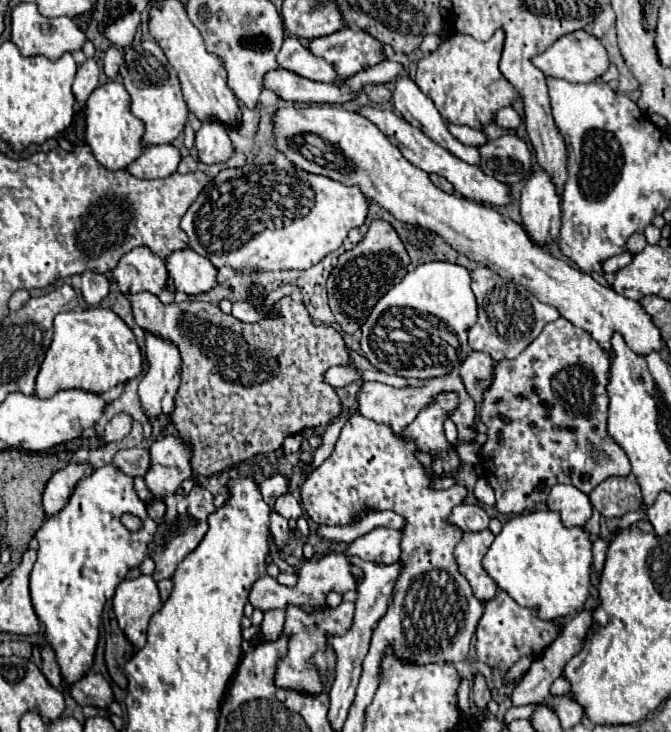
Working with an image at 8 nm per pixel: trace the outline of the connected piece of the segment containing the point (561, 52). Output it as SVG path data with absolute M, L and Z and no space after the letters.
M573 31L557 39L547 51L533 57L533 65L539 67L547 77L565 79L569 83L591 83L599 79L609 69L609 55L603 43L595 37L591 37L585 31Z

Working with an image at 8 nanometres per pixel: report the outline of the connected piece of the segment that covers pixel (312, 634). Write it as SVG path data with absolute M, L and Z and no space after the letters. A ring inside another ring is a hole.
M343 601L337 609L321 609L321 611L313 611L313 613L305 613L299 607L287 607L287 619L285 619L285 629L281 635L289 637L289 653L285 659L279 661L277 665L277 675L275 675L275 683L279 687L289 687L289 689L297 689L297 691L307 691L307 693L319 693L323 689L321 685L321 675L319 671L311 665L311 655L319 649L325 649L327 639L325 633L331 635L345 635L351 627L351 619L353 619L353 611L355 611L355 603Z

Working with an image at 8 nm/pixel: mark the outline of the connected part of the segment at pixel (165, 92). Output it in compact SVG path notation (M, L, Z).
M137 41L131 47L125 49L125 67L127 73L123 75L123 85L131 95L131 111L135 117L139 117L145 123L145 135L143 141L147 145L159 145L159 143L171 143L185 127L187 121L187 105L183 101L181 95L181 87L179 87L179 79L177 79L177 71L171 67L171 63L167 61L165 53L161 51L161 47L155 41Z

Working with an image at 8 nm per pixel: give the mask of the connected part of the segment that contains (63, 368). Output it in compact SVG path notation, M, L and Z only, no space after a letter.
M87 307L55 315L53 341L41 363L35 395L49 399L61 389L81 389L105 393L117 383L125 383L141 373L141 351L133 331L111 309Z

